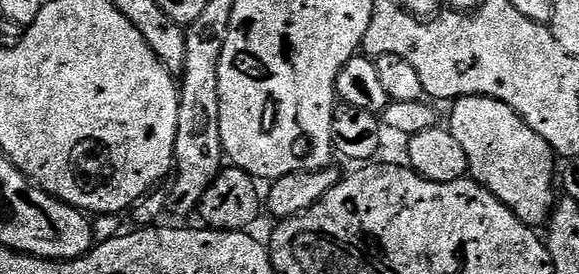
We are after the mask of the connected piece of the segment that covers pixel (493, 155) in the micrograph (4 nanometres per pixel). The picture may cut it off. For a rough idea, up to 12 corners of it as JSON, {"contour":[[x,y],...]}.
{"contour":[[460,97],[469,176],[525,225],[556,204],[556,154],[508,103]]}

